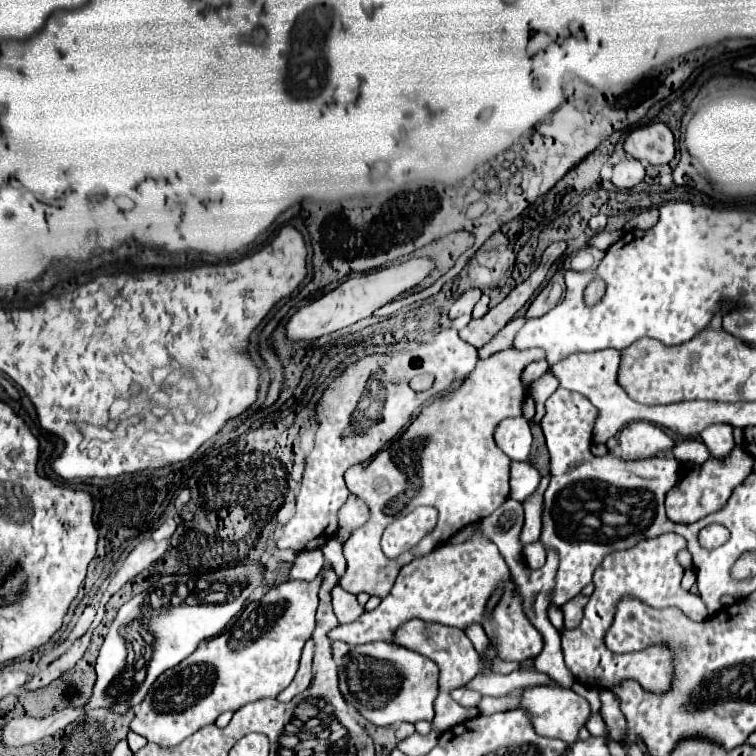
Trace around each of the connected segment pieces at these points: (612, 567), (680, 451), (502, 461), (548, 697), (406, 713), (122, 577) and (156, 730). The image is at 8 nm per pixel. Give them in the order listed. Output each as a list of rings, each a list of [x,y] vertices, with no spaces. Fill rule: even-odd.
[[[662,534],[658,538],[642,540],[634,548],[620,550],[616,554],[608,554],[604,562],[594,572],[594,592],[588,598],[588,604],[584,608],[582,622],[572,630],[562,630],[562,650],[564,650],[564,662],[568,670],[574,674],[576,682],[584,682],[590,688],[612,688],[618,686],[624,680],[636,680],[644,690],[666,694],[672,690],[672,650],[664,644],[652,644],[640,652],[630,654],[616,654],[608,650],[604,644],[604,636],[614,620],[614,604],[616,598],[622,598],[624,594],[630,594],[638,600],[644,601],[654,608],[668,608],[676,606],[692,618],[694,622],[702,622],[706,616],[706,606],[700,600],[698,594],[684,592],[680,588],[680,580],[684,574],[684,568],[676,560],[678,552],[686,548],[686,540],[678,534]]]
[[[692,438],[676,440],[676,444],[672,446],[672,454],[680,462],[706,462],[710,458],[708,446],[702,440]]]
[[[510,346],[478,360],[472,374],[468,374],[460,386],[424,406],[408,430],[386,450],[380,450],[366,468],[352,466],[346,470],[344,480],[350,494],[362,498],[370,510],[370,520],[360,526],[360,530],[354,530],[342,546],[346,574],[340,586],[346,592],[368,592],[370,596],[384,598],[400,566],[406,566],[420,554],[432,552],[464,526],[492,514],[508,498],[510,458],[498,450],[492,434],[504,418],[522,416],[522,404],[530,396],[530,386],[522,380],[522,372],[526,364],[542,358],[544,354],[540,348],[516,350]],[[418,506],[432,506],[438,510],[440,518],[432,534],[398,558],[384,556],[380,548],[384,528]]]
[[[530,686],[522,692],[520,710],[524,710],[530,716],[530,722],[540,736],[548,738],[560,738],[568,744],[572,744],[578,738],[578,730],[584,726],[584,722],[590,716],[590,704],[586,698],[576,694],[574,690],[560,688],[560,686]]]
[[[370,642],[354,646],[344,656],[340,692],[368,722],[376,726],[392,726],[396,722],[418,720],[430,722],[435,716],[434,700],[440,692],[438,676],[438,666],[422,654],[388,642]]]
[[[144,540],[140,542],[130,554],[128,558],[124,560],[122,568],[116,572],[116,576],[112,578],[110,582],[110,588],[108,588],[108,594],[114,594],[116,590],[120,590],[128,580],[132,580],[136,574],[140,574],[142,570],[146,570],[152,562],[156,562],[164,552],[166,548],[170,546],[168,540],[162,540],[162,542],[152,542],[152,540]]]
[[[320,576],[312,582],[288,580],[268,594],[262,600],[250,602],[242,616],[232,624],[232,630],[202,642],[180,666],[166,670],[148,690],[140,710],[136,712],[130,728],[132,732],[152,740],[158,746],[176,746],[192,732],[200,730],[200,726],[212,724],[224,710],[238,710],[240,706],[260,700],[260,698],[276,698],[294,678],[302,654],[304,642],[314,632],[314,614],[318,608],[318,592],[320,592]]]

